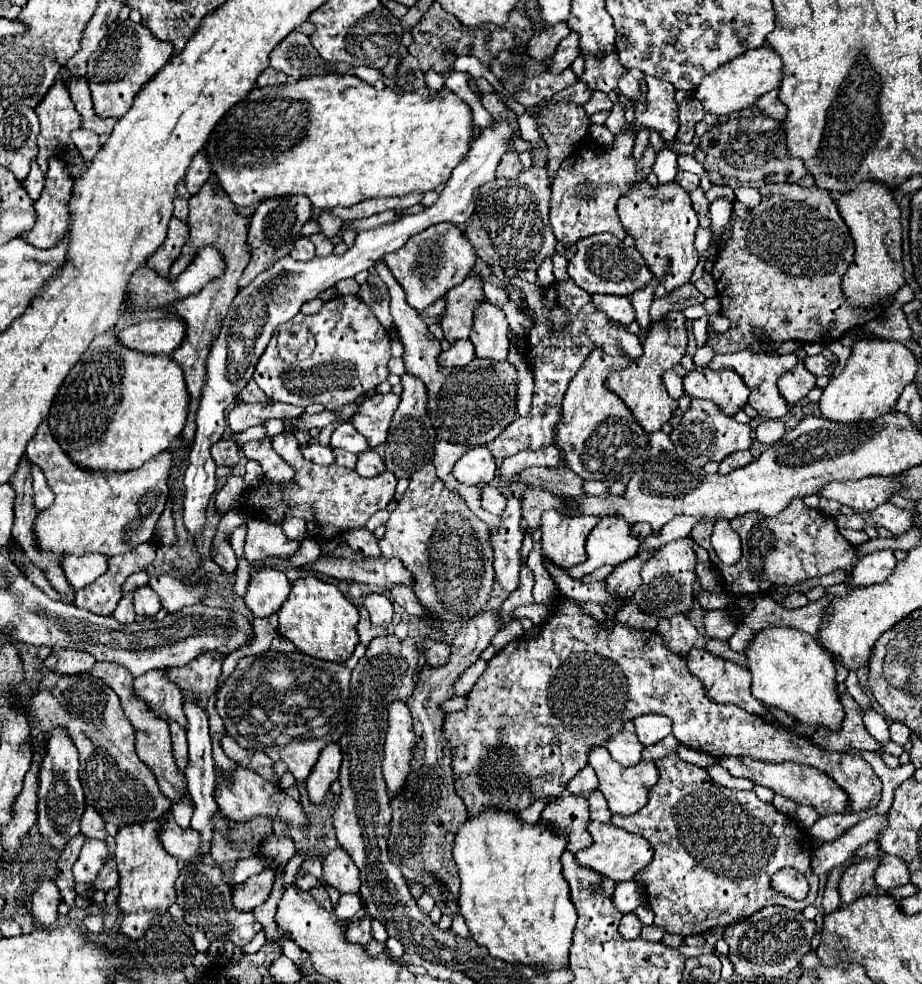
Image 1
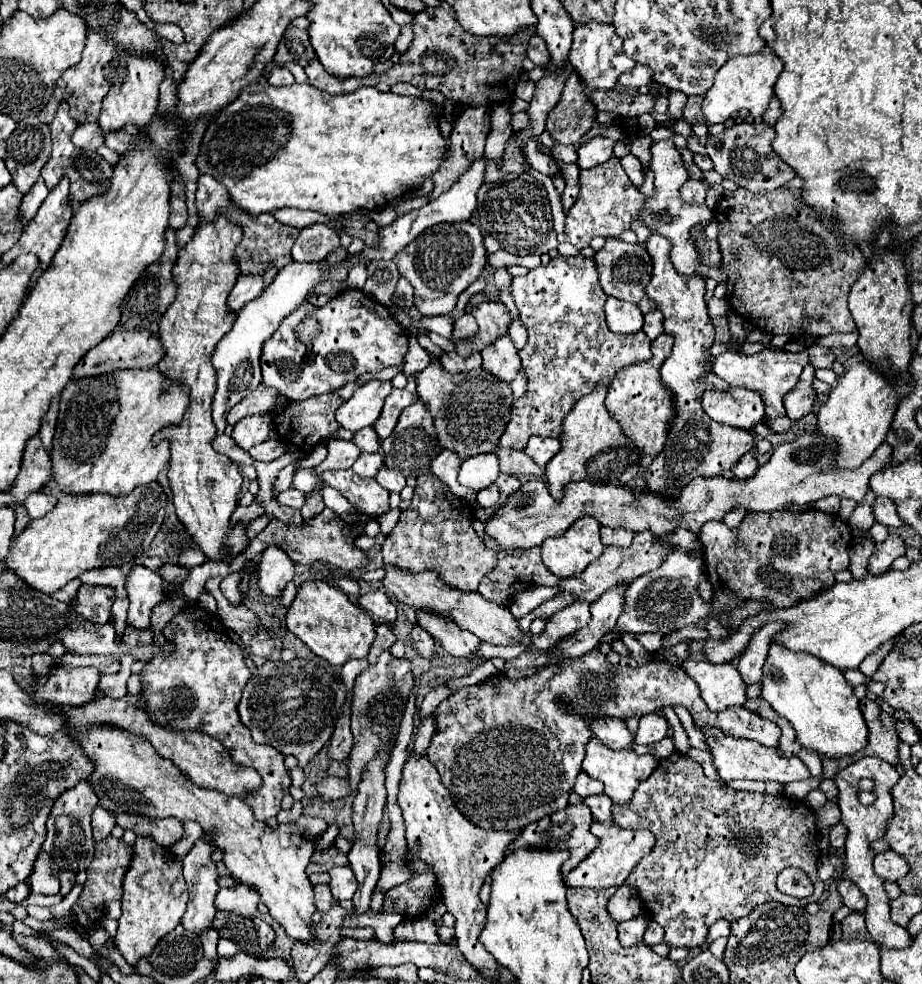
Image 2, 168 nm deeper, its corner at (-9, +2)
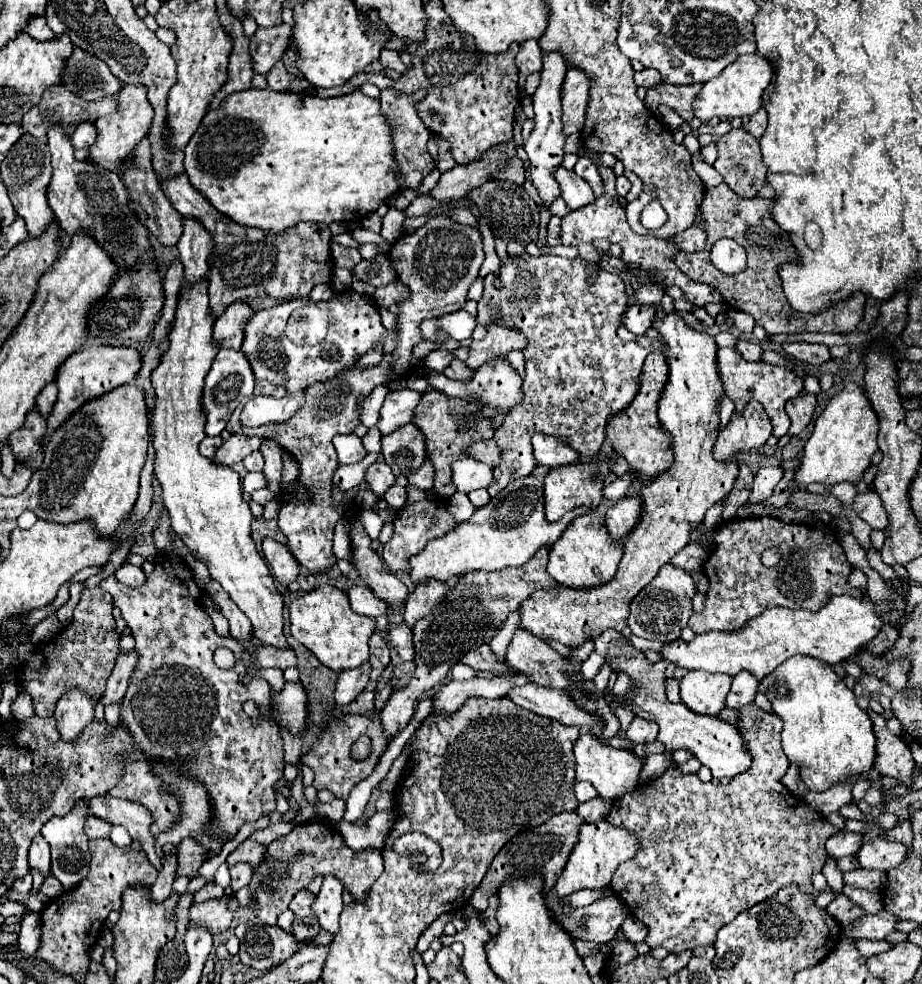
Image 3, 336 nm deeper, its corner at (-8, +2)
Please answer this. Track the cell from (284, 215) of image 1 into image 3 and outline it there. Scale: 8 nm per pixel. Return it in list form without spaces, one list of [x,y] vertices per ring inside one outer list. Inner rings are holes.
[[[234,301],[226,307],[222,317],[218,317],[214,323],[214,337],[218,337],[222,347],[238,349],[242,345],[244,327],[248,325],[254,313],[254,307],[246,301]]]

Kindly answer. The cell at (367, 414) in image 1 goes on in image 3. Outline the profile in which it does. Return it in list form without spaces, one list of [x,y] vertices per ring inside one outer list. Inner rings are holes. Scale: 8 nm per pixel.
[[[400,389],[400,391],[390,391],[386,395],[378,429],[382,435],[390,435],[396,427],[412,421],[414,417],[414,407],[420,401],[420,393],[410,391],[410,389]]]

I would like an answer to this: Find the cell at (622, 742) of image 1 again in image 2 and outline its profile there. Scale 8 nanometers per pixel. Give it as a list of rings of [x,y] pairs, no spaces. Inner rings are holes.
[[[605,717],[599,721],[587,721],[591,733],[611,749],[629,749],[633,745],[633,735],[627,731],[625,723],[613,717]]]

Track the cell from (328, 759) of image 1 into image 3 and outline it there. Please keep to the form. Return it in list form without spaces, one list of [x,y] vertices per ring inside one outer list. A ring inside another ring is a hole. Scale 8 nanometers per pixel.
[[[362,663],[356,669],[346,669],[338,675],[336,681],[336,691],[334,691],[334,703],[336,707],[344,707],[350,705],[358,693],[364,691],[364,687],[368,685],[368,675],[370,675],[370,663]]]

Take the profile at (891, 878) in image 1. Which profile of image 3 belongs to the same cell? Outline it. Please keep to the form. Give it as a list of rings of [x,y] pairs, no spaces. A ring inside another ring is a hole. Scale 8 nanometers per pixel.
[[[882,837],[882,841],[868,841],[866,845],[862,845],[856,855],[860,867],[886,873],[906,859],[906,851],[906,845],[890,843],[886,837]]]

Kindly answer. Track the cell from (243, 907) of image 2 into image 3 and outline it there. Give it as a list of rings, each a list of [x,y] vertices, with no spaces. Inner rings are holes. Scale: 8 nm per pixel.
[[[222,895],[220,899],[208,899],[204,903],[196,903],[190,909],[190,923],[192,925],[206,925],[212,933],[224,933],[228,931],[232,923],[232,911],[228,909],[228,901],[232,899],[230,895]]]

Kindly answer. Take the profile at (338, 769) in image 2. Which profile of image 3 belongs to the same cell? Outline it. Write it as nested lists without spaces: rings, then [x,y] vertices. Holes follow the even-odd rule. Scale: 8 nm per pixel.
[[[344,715],[344,717],[340,717],[340,719],[330,721],[330,729],[322,735],[322,739],[320,739],[318,743],[314,743],[314,747],[308,751],[308,755],[302,757],[302,763],[306,763],[306,765],[314,771],[314,775],[316,775],[316,777],[314,777],[314,787],[316,787],[316,789],[328,789],[328,791],[332,791],[338,799],[348,799],[352,787],[354,787],[356,783],[360,783],[362,779],[366,779],[366,777],[374,771],[374,767],[376,767],[376,763],[378,763],[378,759],[380,759],[384,747],[386,747],[386,737],[384,737],[384,733],[382,733],[380,717]],[[364,735],[370,737],[372,753],[370,753],[366,759],[360,759],[360,761],[358,761],[358,759],[354,759],[354,757],[350,755],[350,751],[352,751],[352,745],[354,745],[360,737],[364,737]]]

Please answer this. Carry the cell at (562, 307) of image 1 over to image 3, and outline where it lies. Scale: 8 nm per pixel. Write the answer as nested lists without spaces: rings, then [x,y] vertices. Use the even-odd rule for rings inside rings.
[[[526,253],[518,261],[508,259],[500,267],[500,275],[486,275],[484,295],[478,301],[478,323],[484,327],[490,321],[510,325],[520,329],[528,339],[528,347],[524,349],[526,375],[522,383],[522,403],[514,405],[508,411],[506,419],[494,433],[494,439],[498,441],[500,449],[504,449],[506,457],[502,459],[502,465],[494,467],[494,481],[488,487],[488,493],[492,497],[496,497],[498,491],[502,491],[518,477],[526,477],[532,473],[536,461],[532,457],[530,437],[536,431],[556,433],[556,437],[569,443],[583,459],[596,455],[602,449],[606,417],[610,413],[618,413],[618,409],[624,409],[634,399],[634,393],[638,391],[638,377],[642,373],[640,369],[646,361],[646,355],[650,355],[656,349],[662,349],[660,339],[648,339],[646,335],[640,335],[630,343],[624,343],[618,337],[616,331],[626,303],[628,295],[620,273],[608,273],[600,265],[582,261],[580,257],[530,257]]]

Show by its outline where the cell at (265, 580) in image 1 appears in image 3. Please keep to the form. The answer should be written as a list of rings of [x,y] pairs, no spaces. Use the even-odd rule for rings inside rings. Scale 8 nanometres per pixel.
[[[264,541],[262,555],[264,555],[264,561],[266,561],[268,569],[272,571],[274,579],[280,585],[288,587],[292,581],[296,581],[300,565],[286,545],[282,545],[278,541]]]

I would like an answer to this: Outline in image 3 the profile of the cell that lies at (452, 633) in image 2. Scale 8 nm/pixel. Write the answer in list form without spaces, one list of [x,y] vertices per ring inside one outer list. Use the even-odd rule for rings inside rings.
[[[482,643],[478,649],[466,651],[466,653],[462,655],[462,663],[474,667],[476,671],[492,671],[492,673],[496,673],[496,675],[500,675],[500,673],[510,673],[510,671],[512,671],[506,663],[498,661],[498,659],[492,655],[488,643]]]

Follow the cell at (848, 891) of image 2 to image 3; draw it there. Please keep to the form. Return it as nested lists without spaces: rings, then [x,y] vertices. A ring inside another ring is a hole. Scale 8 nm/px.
[[[838,893],[836,899],[826,907],[826,911],[840,923],[840,925],[850,925],[858,917],[864,915],[864,909],[854,905],[844,893]]]

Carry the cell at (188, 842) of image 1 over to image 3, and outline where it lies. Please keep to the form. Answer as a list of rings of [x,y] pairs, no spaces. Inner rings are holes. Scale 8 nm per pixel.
[[[110,795],[92,797],[88,805],[92,815],[110,821],[112,825],[124,825],[130,837],[140,841],[150,863],[158,871],[162,868],[161,857],[156,853],[154,835],[150,829],[154,825],[154,817],[144,809],[144,805],[138,805],[128,799],[116,799]]]

